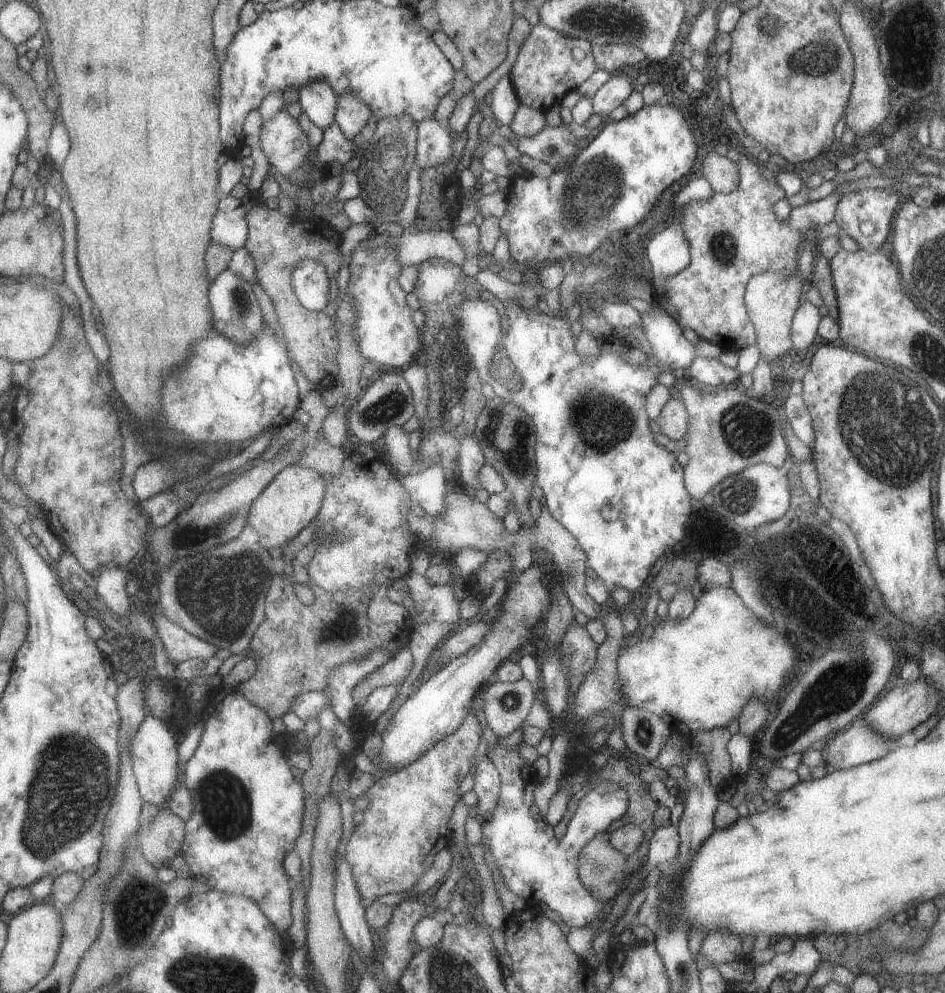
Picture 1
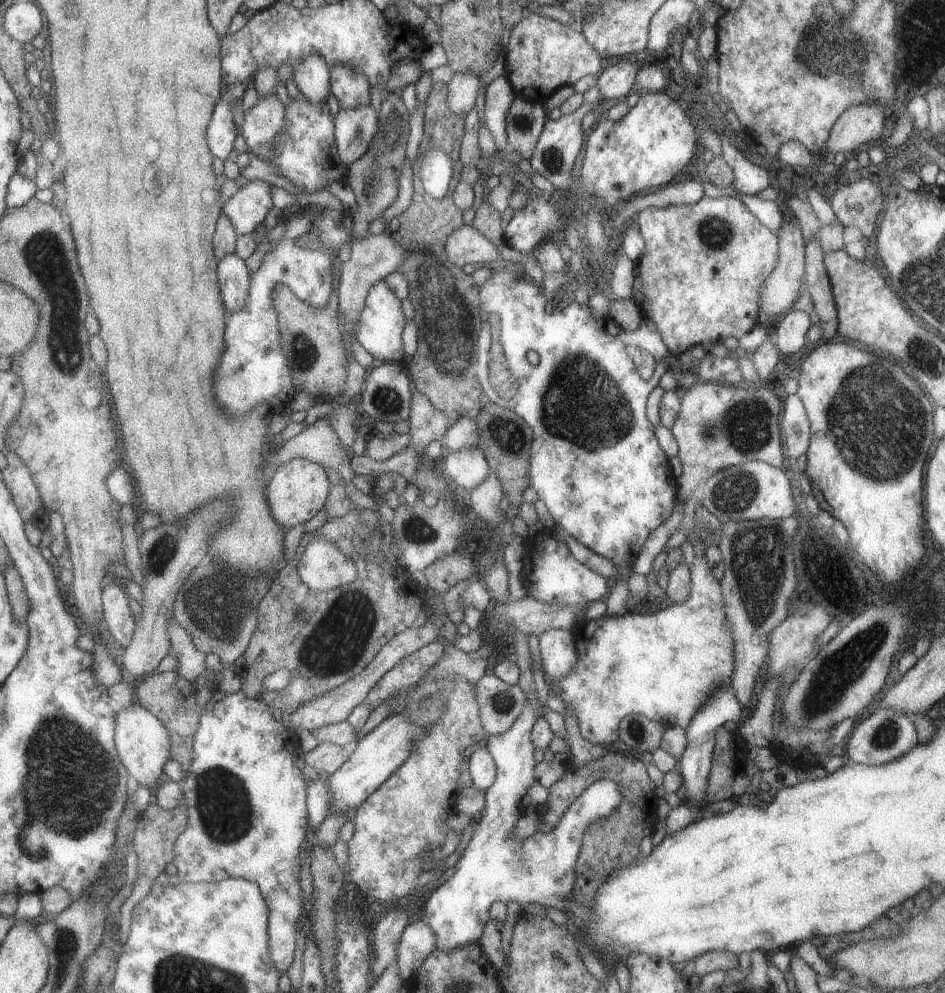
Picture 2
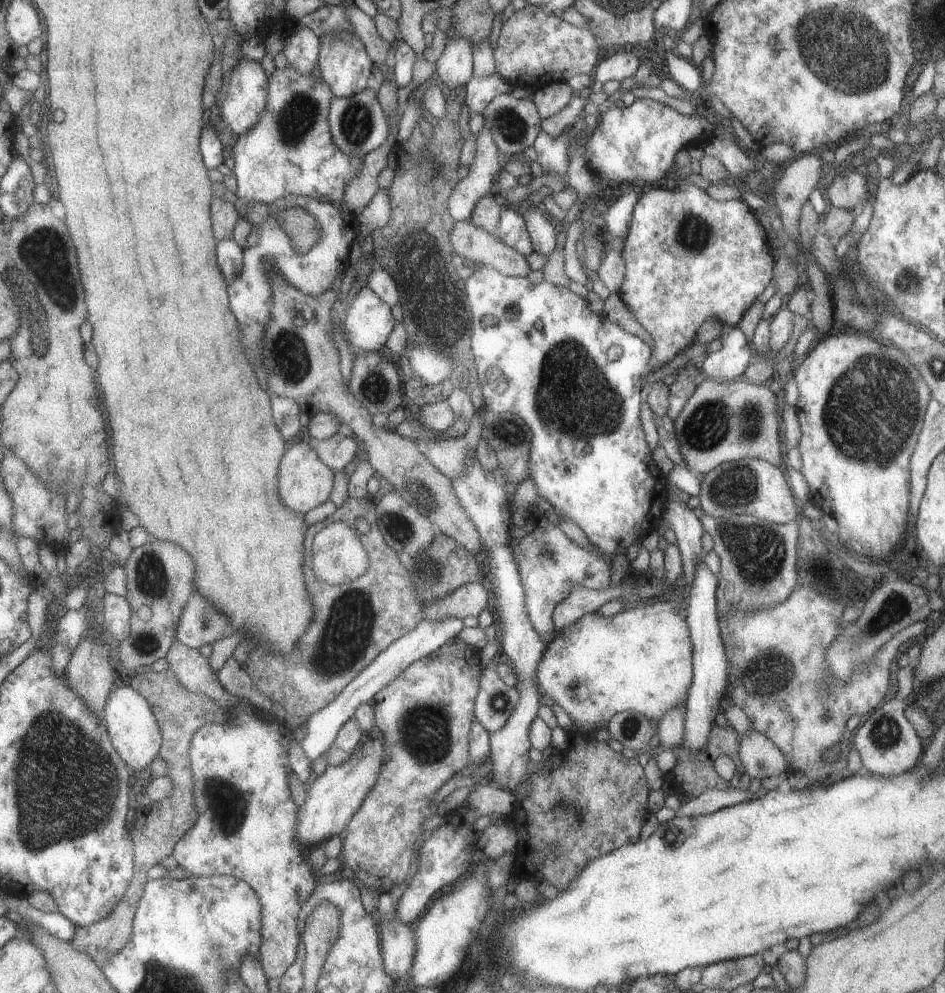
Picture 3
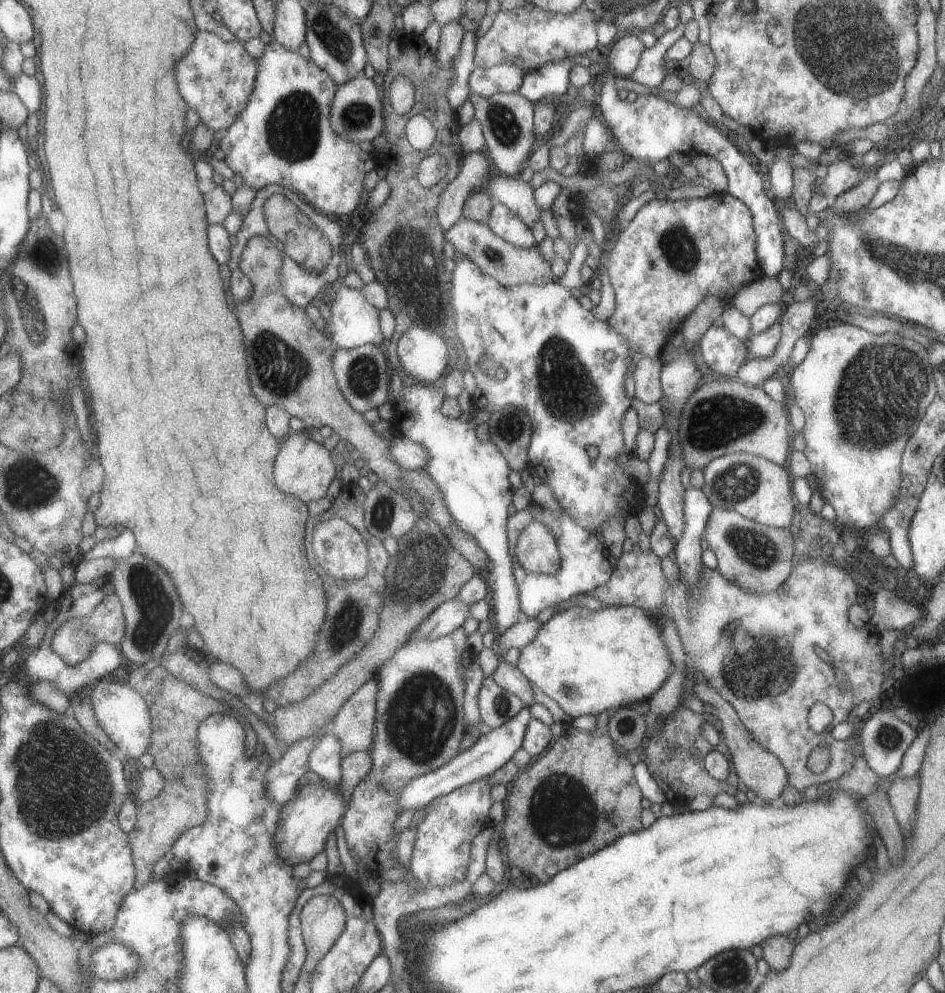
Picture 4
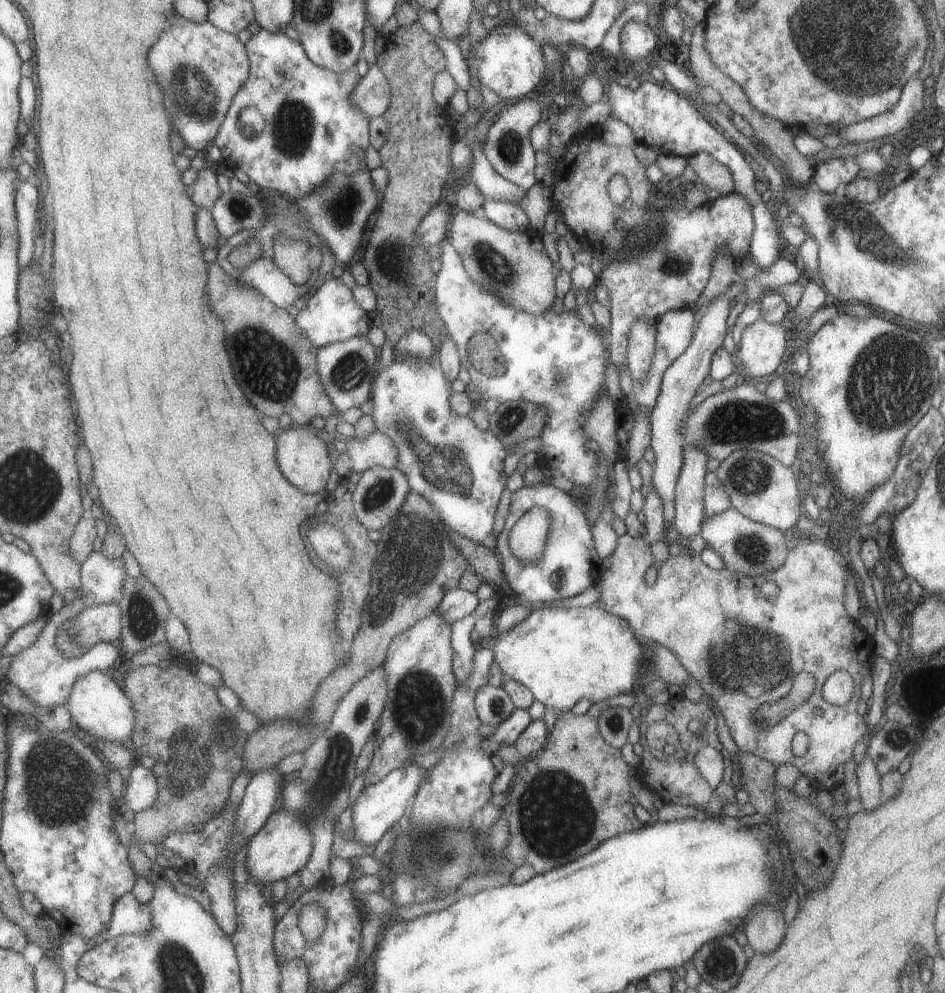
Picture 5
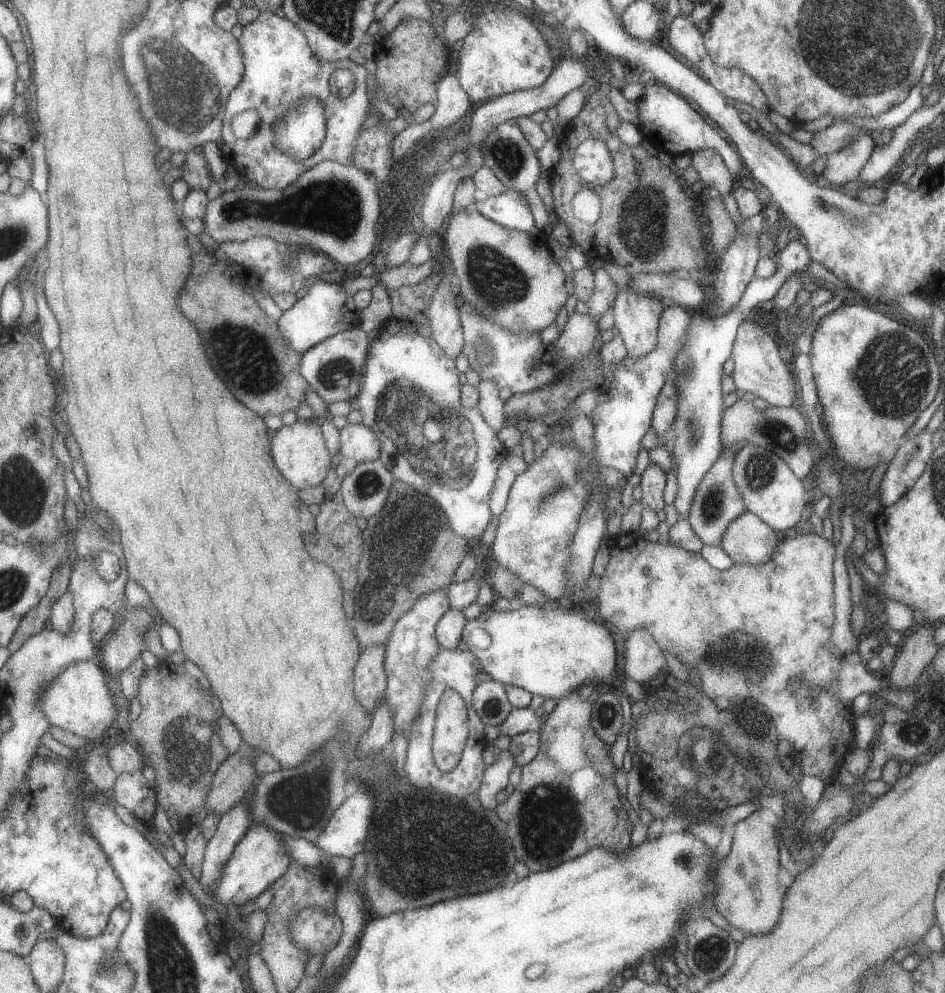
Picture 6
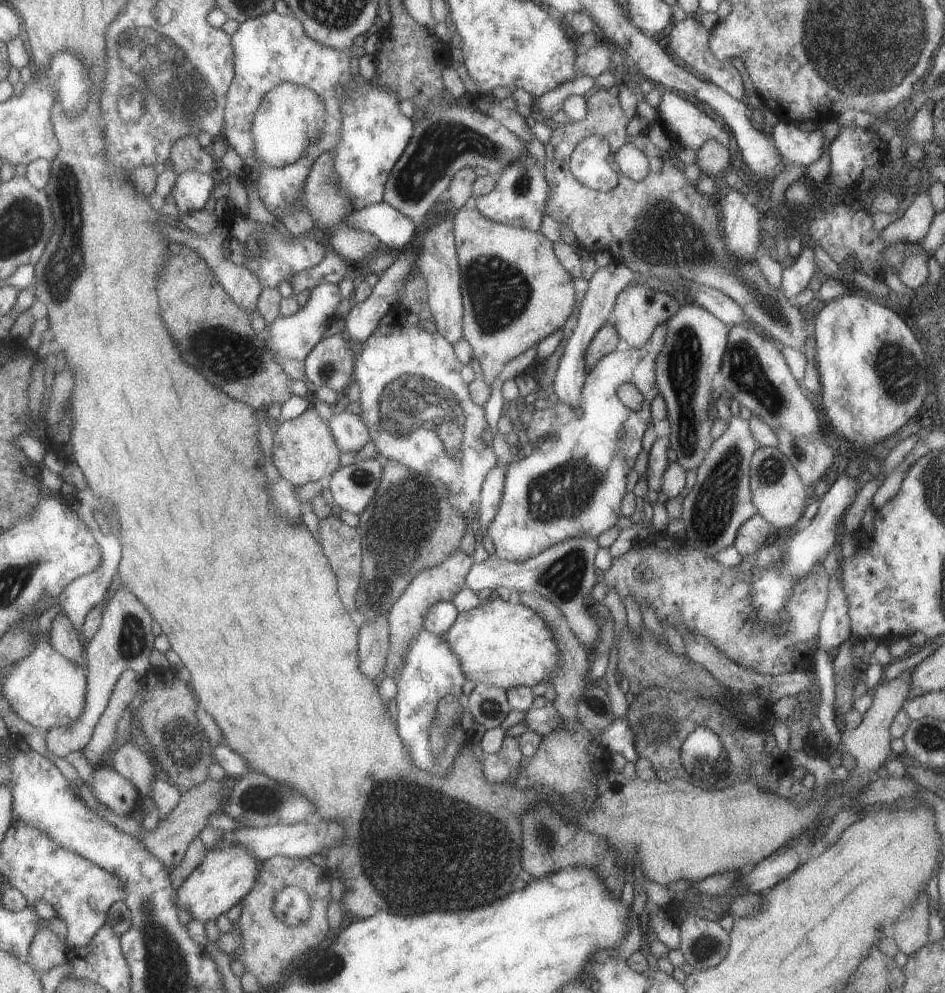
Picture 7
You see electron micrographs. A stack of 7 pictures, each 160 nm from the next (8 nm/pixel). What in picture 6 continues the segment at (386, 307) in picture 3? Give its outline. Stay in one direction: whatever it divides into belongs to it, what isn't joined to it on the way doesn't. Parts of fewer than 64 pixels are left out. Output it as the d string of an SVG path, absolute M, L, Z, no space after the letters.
M317 280L293 308L283 312L278 323L289 344L304 354L325 339L359 327L362 311L356 305L354 296L347 292L342 283Z

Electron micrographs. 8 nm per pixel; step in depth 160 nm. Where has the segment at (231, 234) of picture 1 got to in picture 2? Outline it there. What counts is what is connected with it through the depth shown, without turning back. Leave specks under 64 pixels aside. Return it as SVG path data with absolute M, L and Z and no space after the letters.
M255 180L239 188L224 206L224 213L231 219L239 235L248 235L265 222L273 208L272 184Z

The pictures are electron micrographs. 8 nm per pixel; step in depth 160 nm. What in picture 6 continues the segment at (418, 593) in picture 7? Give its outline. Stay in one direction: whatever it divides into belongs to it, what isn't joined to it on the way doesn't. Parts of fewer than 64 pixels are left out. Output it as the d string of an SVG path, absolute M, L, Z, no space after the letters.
M450 586L423 595L418 603L405 615L392 632L390 641L386 644L386 667L388 674L388 689L385 702L391 707L394 718L394 730L405 735L424 712L424 701L430 683L434 680L431 666L442 645L438 639L439 621L452 609L449 596Z

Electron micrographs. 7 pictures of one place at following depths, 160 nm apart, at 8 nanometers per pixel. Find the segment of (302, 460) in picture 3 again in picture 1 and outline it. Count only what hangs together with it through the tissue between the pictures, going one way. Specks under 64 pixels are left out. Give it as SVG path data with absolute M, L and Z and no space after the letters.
M289 465L282 470L253 503L250 517L252 528L259 536L259 542L269 548L285 547L303 528L315 521L326 497L326 480L315 468Z

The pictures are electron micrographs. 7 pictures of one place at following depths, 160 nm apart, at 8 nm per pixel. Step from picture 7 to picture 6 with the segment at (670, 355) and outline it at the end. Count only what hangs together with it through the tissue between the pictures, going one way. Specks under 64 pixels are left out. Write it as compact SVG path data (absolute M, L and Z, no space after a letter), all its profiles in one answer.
M802 239L787 241L777 254L776 271L765 278L750 279L737 304L727 314L715 317L707 314L691 315L686 333L687 341L678 351L674 360L674 370L667 379L673 379L677 393L677 408L669 436L673 438L673 458L676 468L676 495L672 505L679 518L688 515L698 482L705 476L709 467L719 458L722 450L720 441L720 416L724 408L720 385L723 362L731 357L732 344L738 326L749 319L754 307L761 305L780 289L791 274L802 275L808 269L810 256Z

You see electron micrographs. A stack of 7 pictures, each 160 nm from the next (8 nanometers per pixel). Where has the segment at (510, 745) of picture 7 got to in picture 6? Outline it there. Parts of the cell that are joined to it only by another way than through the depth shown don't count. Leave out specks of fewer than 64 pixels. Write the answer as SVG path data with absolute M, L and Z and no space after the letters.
M506 750L501 751L498 756L495 756L495 760L485 767L480 787L476 792L476 798L481 804L481 808L496 810L495 794L500 790L509 789L507 776L515 765L512 754Z

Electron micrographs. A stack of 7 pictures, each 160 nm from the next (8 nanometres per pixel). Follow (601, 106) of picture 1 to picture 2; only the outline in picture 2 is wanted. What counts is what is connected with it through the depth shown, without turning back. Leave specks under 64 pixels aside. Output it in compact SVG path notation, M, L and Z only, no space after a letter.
M619 62L607 66L597 75L596 87L603 100L627 97L631 86L636 83L638 68L630 62Z

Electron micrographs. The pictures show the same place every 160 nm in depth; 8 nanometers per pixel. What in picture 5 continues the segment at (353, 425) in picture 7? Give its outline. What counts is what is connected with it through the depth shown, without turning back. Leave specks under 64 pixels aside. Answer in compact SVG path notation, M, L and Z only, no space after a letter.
M379 430L364 440L353 437L345 440L346 453L351 470L362 474L374 466L397 469L400 466L400 450L397 443Z

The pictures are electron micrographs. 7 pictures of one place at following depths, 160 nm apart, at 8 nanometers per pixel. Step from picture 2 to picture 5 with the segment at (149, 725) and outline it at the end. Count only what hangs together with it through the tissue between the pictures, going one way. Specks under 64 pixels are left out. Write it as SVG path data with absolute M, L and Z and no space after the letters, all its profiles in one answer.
M94 670L79 679L73 687L67 706L72 714L73 722L85 730L87 736L91 734L97 739L105 739L122 745L133 744L134 732L138 726L138 712L126 689L121 688L113 680L113 676L110 678L105 672Z

